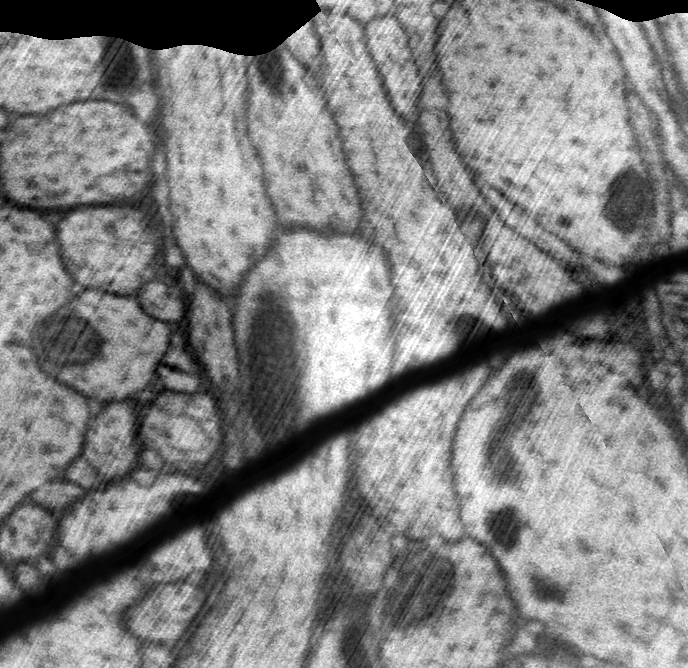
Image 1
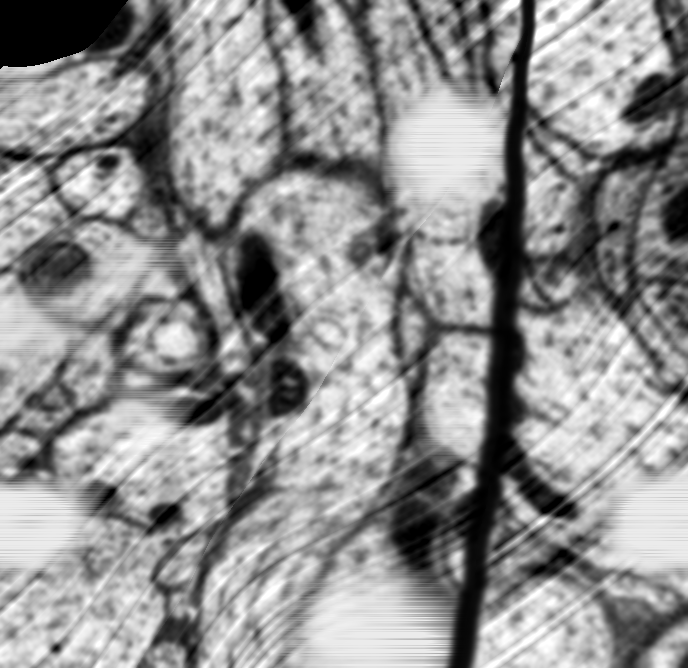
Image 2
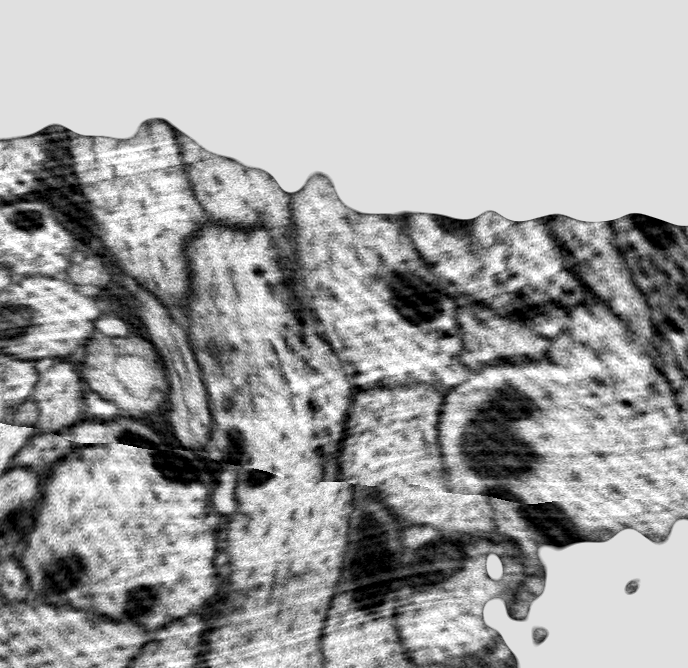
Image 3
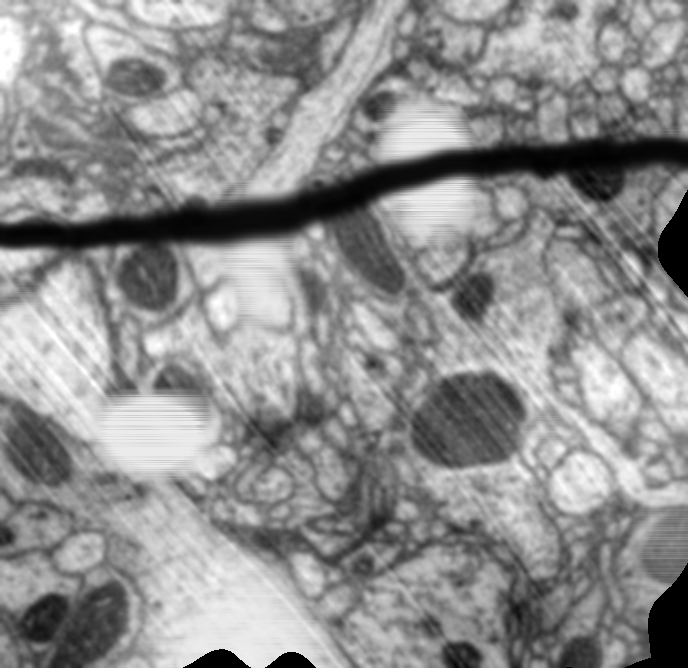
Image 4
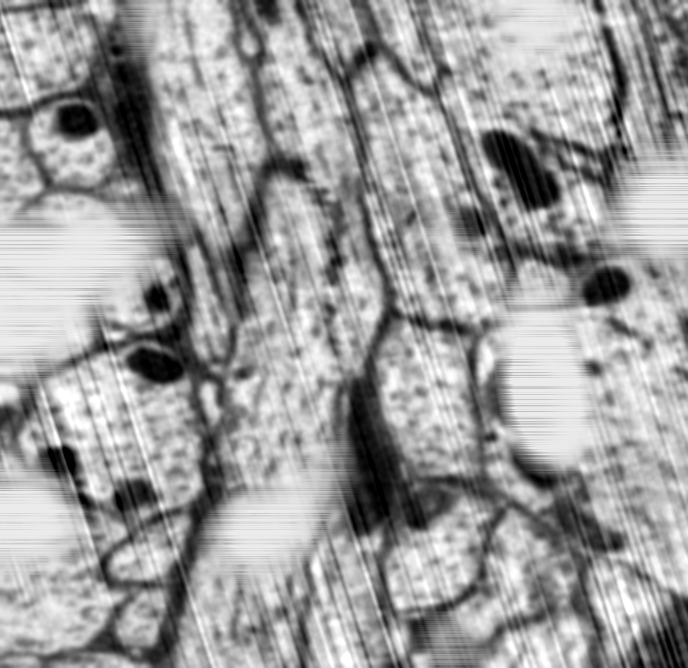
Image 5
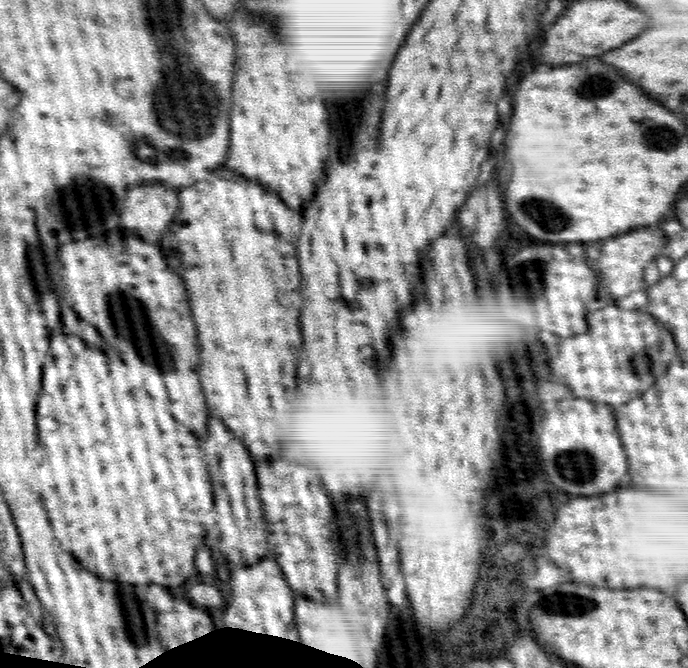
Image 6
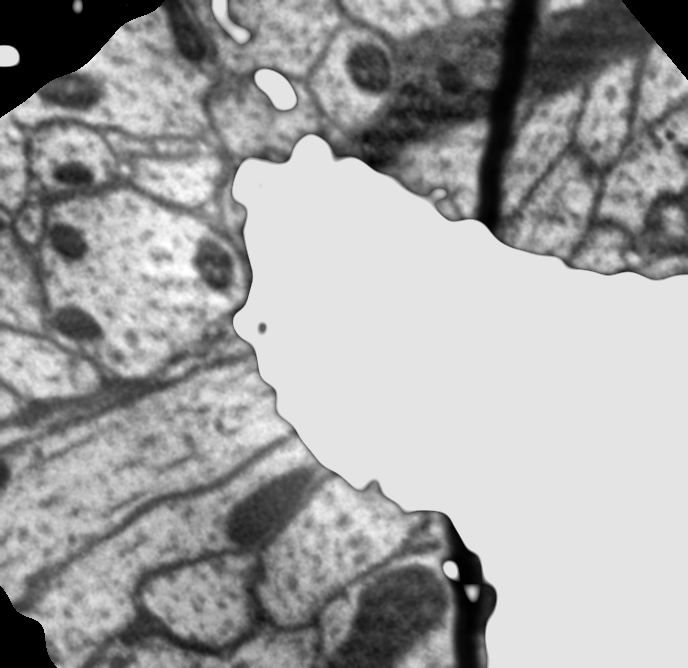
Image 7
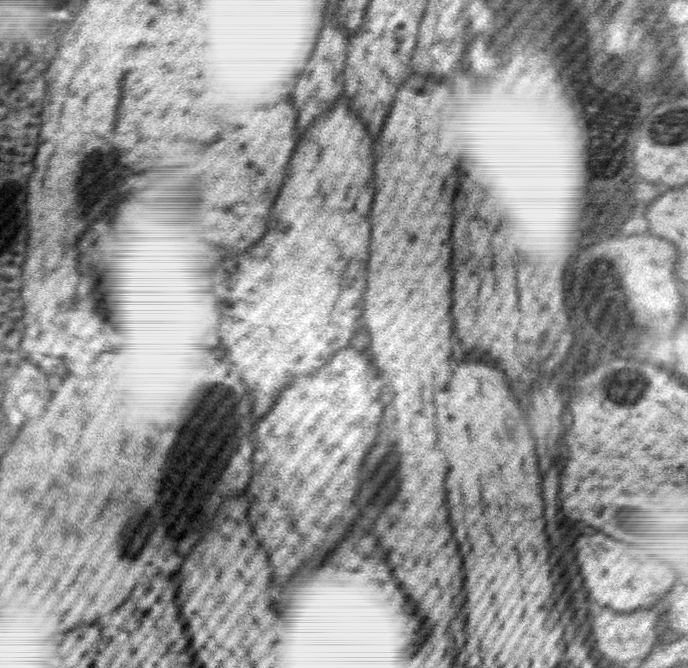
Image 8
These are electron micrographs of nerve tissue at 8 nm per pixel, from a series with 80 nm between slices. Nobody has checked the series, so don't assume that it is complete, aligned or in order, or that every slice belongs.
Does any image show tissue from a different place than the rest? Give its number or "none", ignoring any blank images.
4

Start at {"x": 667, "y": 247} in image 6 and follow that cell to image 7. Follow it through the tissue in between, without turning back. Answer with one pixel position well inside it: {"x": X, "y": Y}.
{"x": 125, "y": 147}

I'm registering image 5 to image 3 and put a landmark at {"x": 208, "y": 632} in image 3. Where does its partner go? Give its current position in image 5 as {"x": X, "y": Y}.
{"x": 203, "y": 526}

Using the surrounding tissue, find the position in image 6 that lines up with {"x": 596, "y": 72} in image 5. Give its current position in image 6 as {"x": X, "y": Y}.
{"x": 49, "y": 419}

